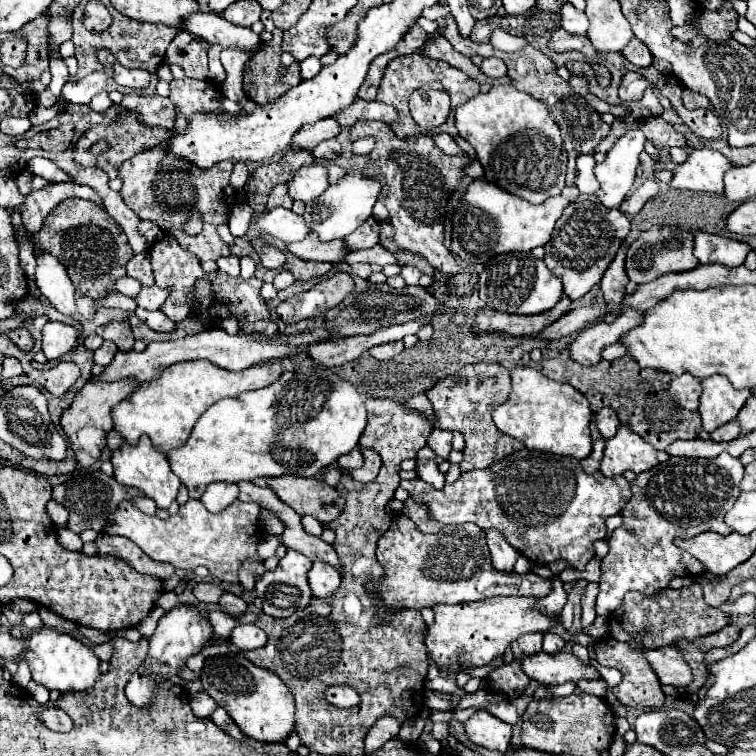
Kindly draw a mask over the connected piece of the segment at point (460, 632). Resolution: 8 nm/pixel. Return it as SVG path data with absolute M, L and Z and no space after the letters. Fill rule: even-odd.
M492 597L484 601L470 601L458 605L434 605L434 625L426 629L426 649L432 653L440 669L450 669L452 663L460 667L482 667L504 655L506 649L524 633L546 633L562 625L558 617L542 617L534 605L536 597ZM464 649L464 653L460 653Z

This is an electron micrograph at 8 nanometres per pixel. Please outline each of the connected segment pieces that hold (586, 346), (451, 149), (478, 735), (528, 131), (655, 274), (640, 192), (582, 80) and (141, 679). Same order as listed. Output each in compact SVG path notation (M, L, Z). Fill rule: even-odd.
M626 307L616 321L594 323L592 327L584 329L570 345L572 359L578 361L580 365L596 365L602 359L602 349L612 343L618 343L620 337L624 337L630 329L642 325L642 319L644 311Z
M438 133L438 135L434 137L434 141L436 141L436 145L438 145L444 153L448 153L448 155L462 155L462 149L454 143L454 139L452 139L448 133Z
M476 711L466 723L466 737L490 751L506 751L510 745L510 735L512 727L498 717L486 713L486 711Z
M494 85L488 93L478 93L466 105L456 109L456 127L458 133L476 149L476 157L484 167L486 179L504 191L526 197L532 203L542 203L550 197L560 195L564 189L566 177L566 151L562 147L562 137L556 121L550 117L550 111L544 103L534 99L528 93L514 89L512 85Z
M654 225L648 231L644 231L628 249L626 253L626 273L630 281L642 285L658 279L664 273L678 273L678 271L690 271L698 265L698 259L692 253L692 233L668 227L668 225Z
M648 179L646 183L642 183L642 185L620 205L620 211L622 211L622 213L630 213L630 215L638 213L650 199L656 197L658 191L660 191L658 181L656 181L656 179Z
M572 75L570 83L572 83L572 89L576 89L578 95L586 97L586 95L590 93L590 91L588 91L588 79L586 79L584 75Z
M174 607L172 611L168 611L160 621L158 627L154 631L154 635L148 639L150 641L150 649L146 659L140 663L138 671L132 675L132 679L126 685L126 697L132 705L136 707L146 707L150 705L154 691L158 685L158 681L166 681L170 677L178 677L182 669L186 669L186 661L192 655L198 655L204 649L204 643L210 639L210 623L206 619L202 619L202 615L192 609L192 607Z

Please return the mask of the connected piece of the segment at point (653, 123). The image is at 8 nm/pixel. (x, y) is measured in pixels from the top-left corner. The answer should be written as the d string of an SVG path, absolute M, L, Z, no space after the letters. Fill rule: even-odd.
M650 117L640 121L640 129L648 137L648 141L652 141L652 145L656 147L686 147L684 135L678 133L662 117Z

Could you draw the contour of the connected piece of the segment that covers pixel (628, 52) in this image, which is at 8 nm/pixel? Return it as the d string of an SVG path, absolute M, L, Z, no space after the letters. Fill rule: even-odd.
M636 37L628 43L628 47L622 51L622 55L624 55L632 65L636 65L636 67L650 67L650 65L652 65L652 55L650 55L648 47L646 47L642 41L638 41Z

